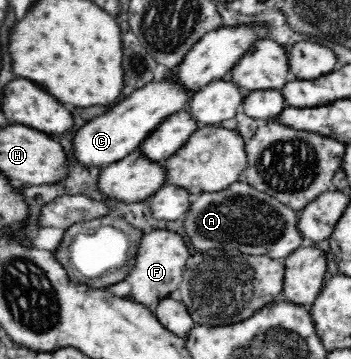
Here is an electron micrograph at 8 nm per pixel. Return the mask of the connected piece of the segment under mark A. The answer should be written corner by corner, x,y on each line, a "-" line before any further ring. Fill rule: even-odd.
240,181
223,191
192,198
191,207
183,217
183,229
187,241
197,252
218,249
250,256
269,256
281,261
304,245
304,239
295,229
297,217
298,212
281,201

